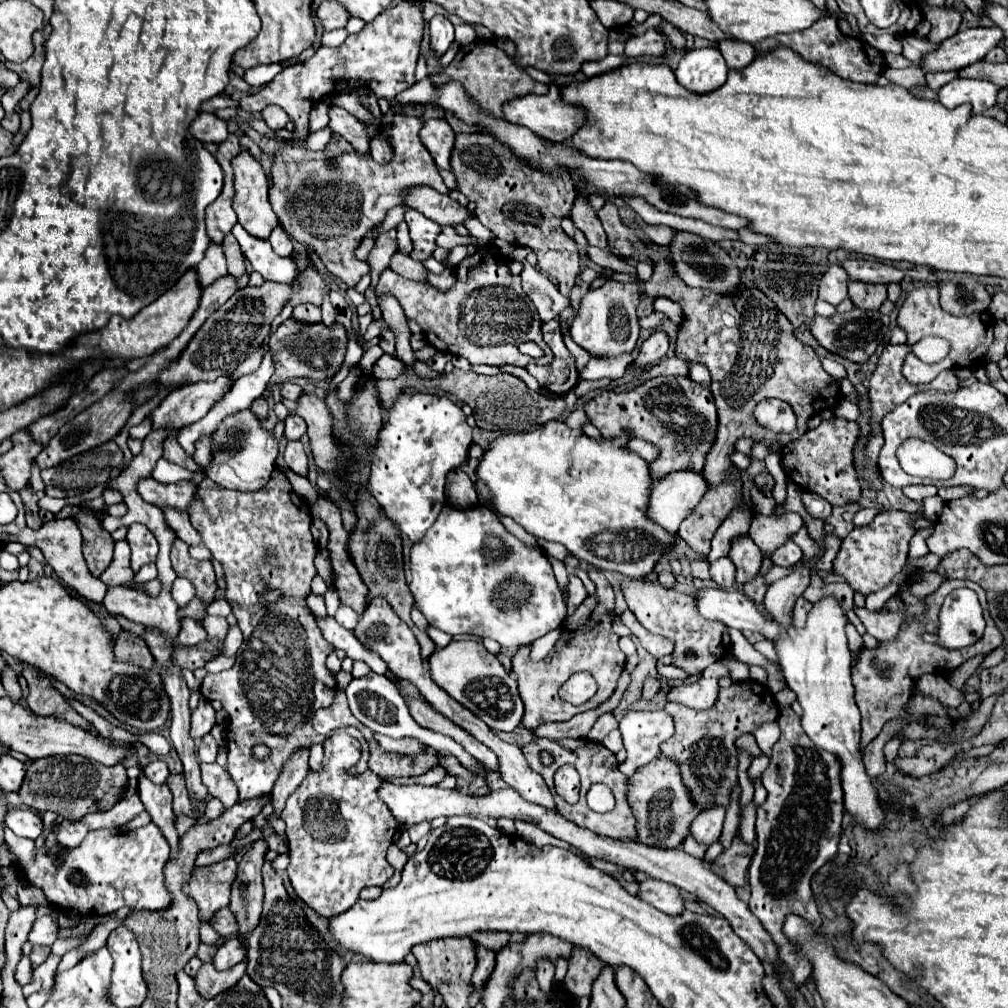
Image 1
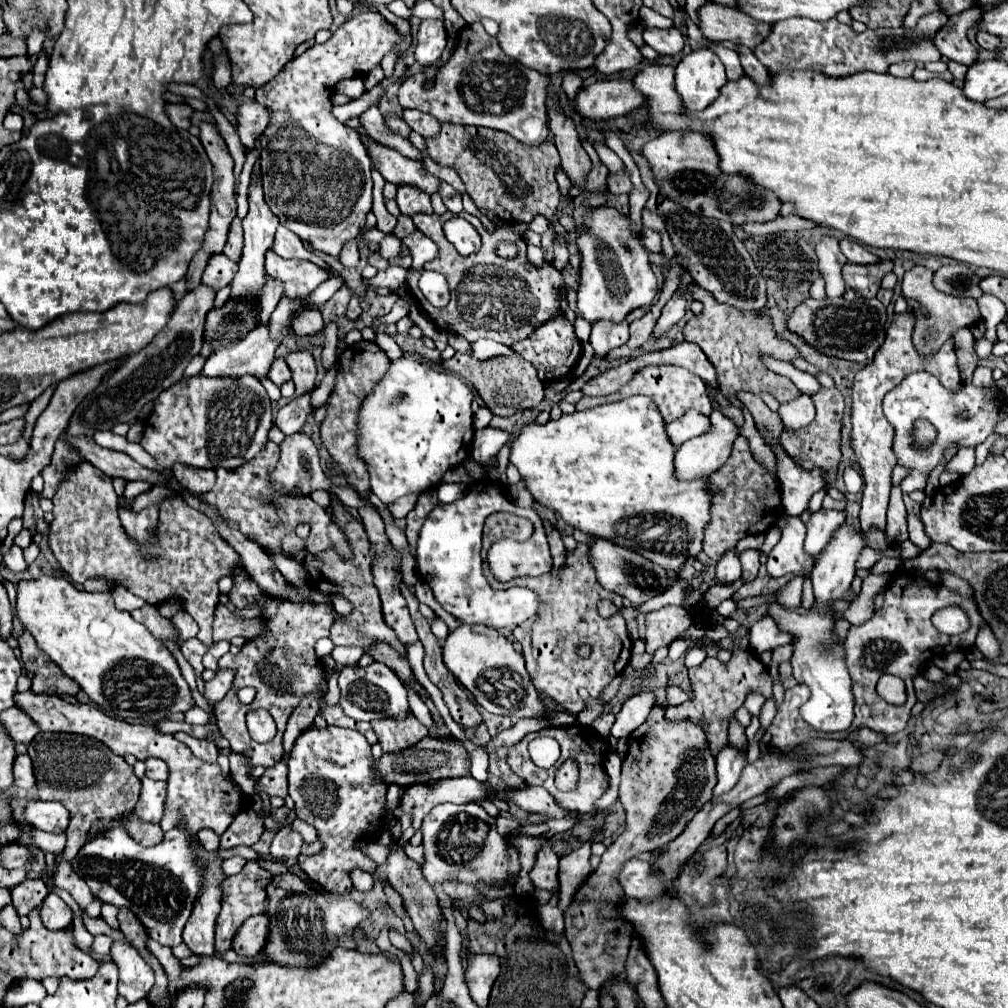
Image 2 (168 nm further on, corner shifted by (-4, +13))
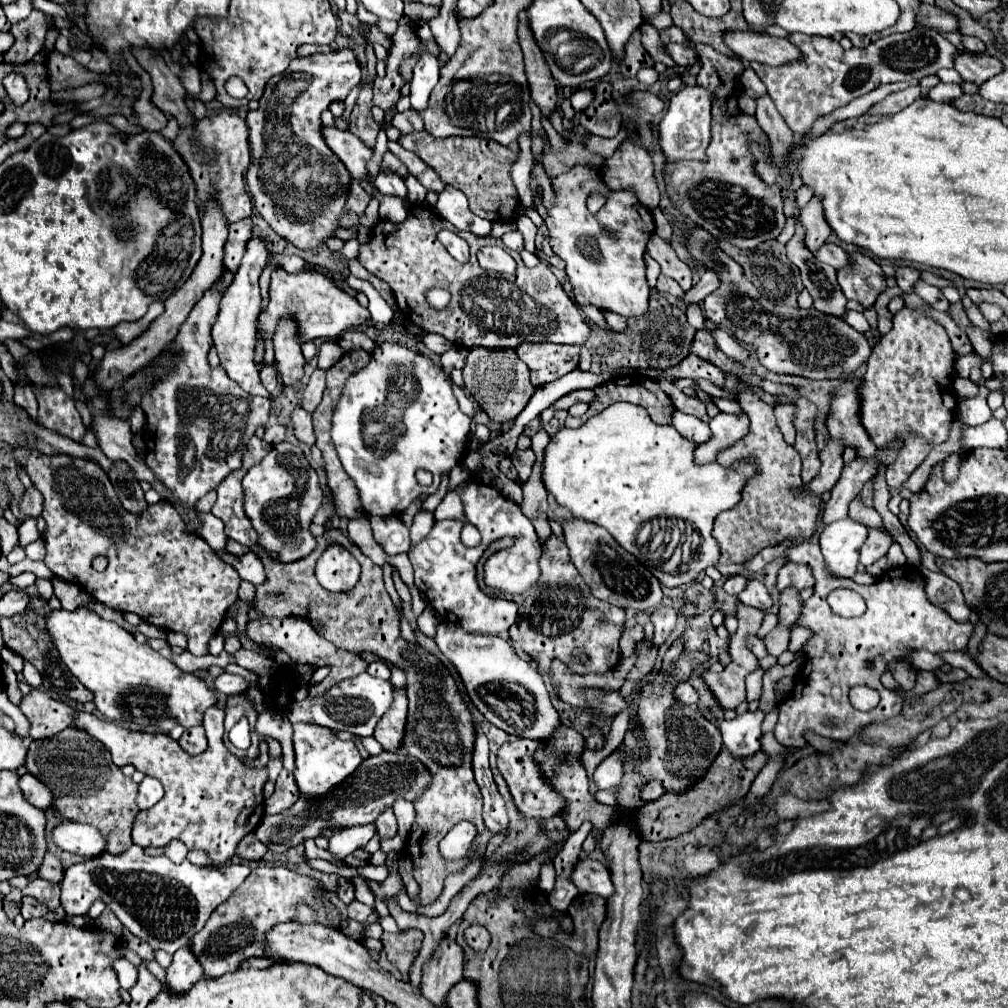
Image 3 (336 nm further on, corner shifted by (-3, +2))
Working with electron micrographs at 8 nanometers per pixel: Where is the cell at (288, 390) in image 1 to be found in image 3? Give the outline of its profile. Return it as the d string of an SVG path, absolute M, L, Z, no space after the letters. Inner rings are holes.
M264 365L264 367L260 369L260 381L262 381L262 385L272 393L272 391L276 389L276 385L278 385L276 369L274 369L272 365Z

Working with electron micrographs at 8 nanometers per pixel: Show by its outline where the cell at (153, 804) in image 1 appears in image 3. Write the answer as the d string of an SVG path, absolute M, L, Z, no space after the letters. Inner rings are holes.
M186 945L174 953L172 965L166 969L164 989L172 995L184 995L200 979L202 979L200 963L196 961L196 957L192 957L192 951Z

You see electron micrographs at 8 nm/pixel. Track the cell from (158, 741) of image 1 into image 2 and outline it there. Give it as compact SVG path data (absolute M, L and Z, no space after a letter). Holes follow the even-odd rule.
M177 732L177 734L173 734L173 736L175 736L176 740L185 742L197 758L201 758L201 760L205 760L205 762L217 762L217 746L215 746L213 742L197 740L197 738L193 738L193 736L185 734L185 732Z

